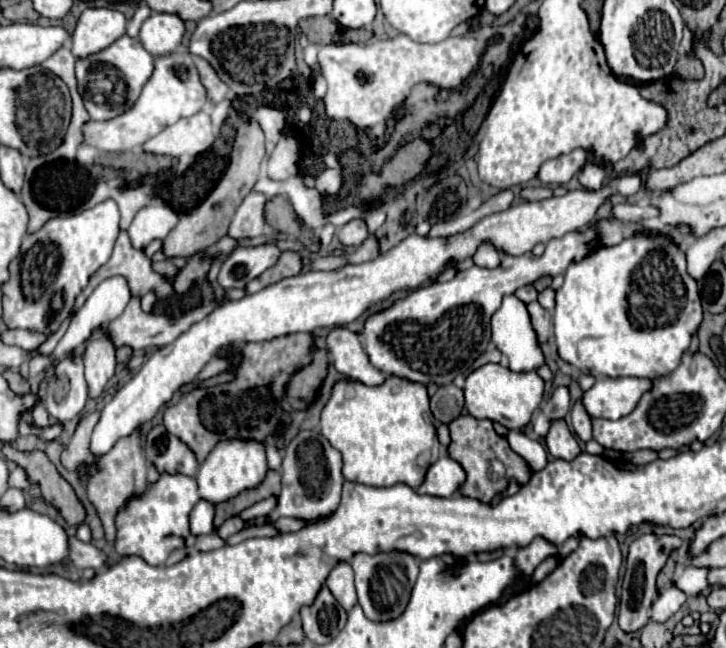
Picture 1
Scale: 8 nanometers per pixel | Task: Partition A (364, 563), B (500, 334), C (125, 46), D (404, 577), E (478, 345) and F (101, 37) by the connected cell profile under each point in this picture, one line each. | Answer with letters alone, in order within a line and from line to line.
A D
B
C
E
F

